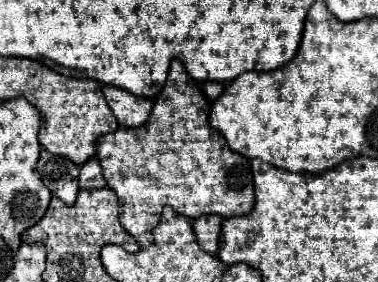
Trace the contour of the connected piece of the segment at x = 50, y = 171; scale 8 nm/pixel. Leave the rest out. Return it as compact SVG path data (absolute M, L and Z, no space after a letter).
M41 150L39 162L37 162L37 172L43 180L43 184L57 196L61 198L67 206L75 204L77 194L79 194L79 166L75 166L71 160L63 156L55 156L47 150Z

